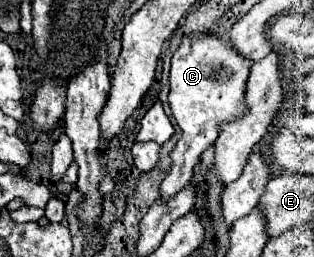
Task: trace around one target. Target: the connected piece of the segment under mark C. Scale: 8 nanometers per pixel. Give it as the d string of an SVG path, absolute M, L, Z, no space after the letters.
M192 34L182 40L180 48L172 56L168 94L168 104L182 136L170 152L172 166L160 184L160 200L172 198L176 192L188 186L202 152L210 148L218 136L216 126L222 120L234 120L234 116L242 116L242 112L246 112L242 96L250 66L250 60L242 60L242 56L238 56L234 48L230 48L230 44L218 36Z

